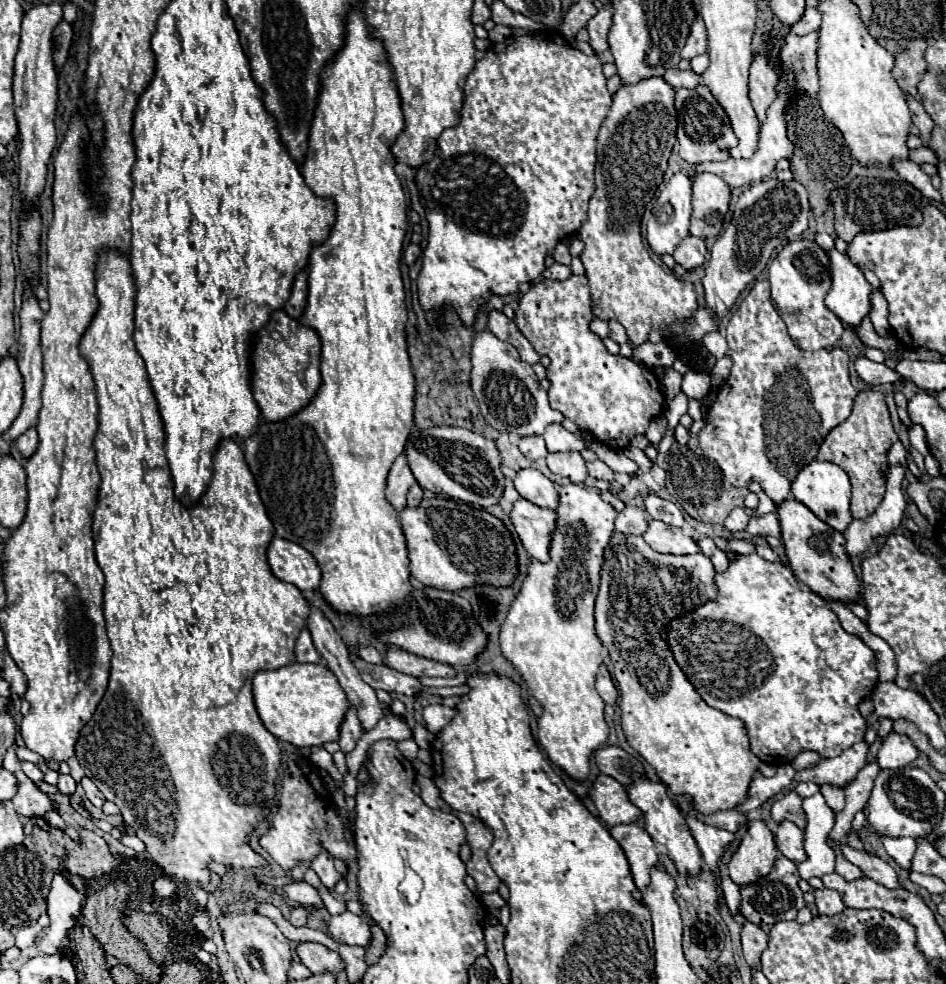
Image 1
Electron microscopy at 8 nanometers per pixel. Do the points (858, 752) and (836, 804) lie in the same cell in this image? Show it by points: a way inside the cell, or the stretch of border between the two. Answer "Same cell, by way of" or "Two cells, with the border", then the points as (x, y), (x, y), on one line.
Two cells, with the border (819, 785), (830, 783), (835, 784), (836, 786), (840, 786), (840, 788), (843, 788)

